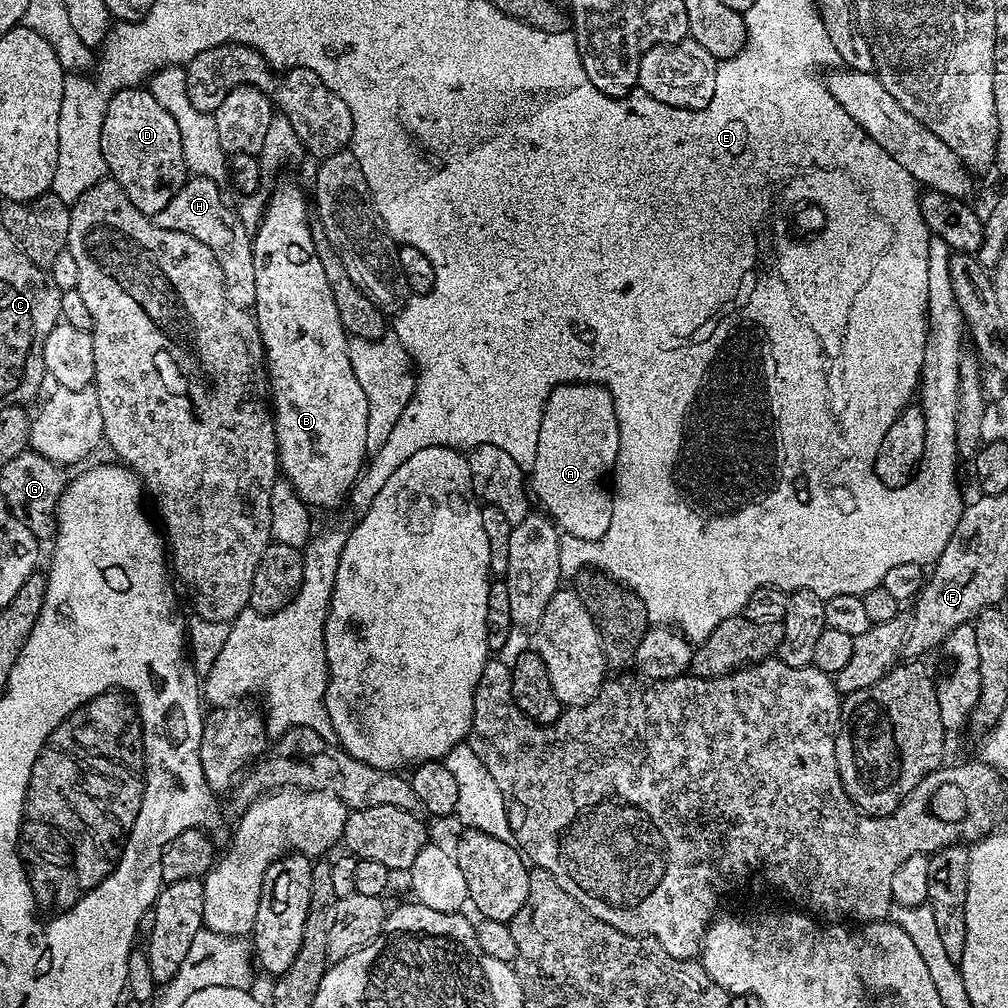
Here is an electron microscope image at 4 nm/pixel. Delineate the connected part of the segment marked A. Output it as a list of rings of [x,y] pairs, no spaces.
[[[559,384],[544,403],[530,488],[545,508],[541,509],[567,535],[600,540],[606,534],[612,513],[609,480],[617,458],[618,418],[607,388],[602,384]]]

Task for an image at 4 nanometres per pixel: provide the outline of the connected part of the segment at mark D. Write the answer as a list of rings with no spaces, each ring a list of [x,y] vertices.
[[[144,86],[112,93],[100,131],[100,149],[108,167],[107,175],[126,190],[126,198],[147,216],[152,217],[162,210],[162,206],[182,190],[190,176],[182,154],[182,134],[178,134],[178,125]]]

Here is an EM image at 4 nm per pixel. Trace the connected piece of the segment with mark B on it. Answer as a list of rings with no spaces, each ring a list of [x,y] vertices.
[[[284,184],[272,197],[270,195],[267,197],[266,207],[261,215],[260,222],[254,229],[252,253],[254,254],[254,282],[258,285],[254,315],[256,324],[260,327],[260,337],[264,343],[264,355],[270,385],[270,404],[274,409],[276,422],[276,455],[280,458],[279,471],[282,473],[283,479],[292,485],[293,490],[297,492],[305,505],[311,506],[313,509],[315,509],[314,507],[336,508],[343,500],[345,503],[349,499],[351,490],[356,481],[359,480],[370,456],[368,439],[366,438],[368,403],[366,402],[366,394],[362,394],[362,386],[358,383],[358,378],[354,378],[354,366],[350,366],[350,354],[348,353],[350,337],[338,318],[338,306],[334,306],[334,294],[330,294],[330,282],[326,282],[326,273],[322,270],[318,250],[314,250],[314,238],[312,237],[310,223],[310,200],[309,197],[308,200],[304,197],[304,192],[298,185]]]

